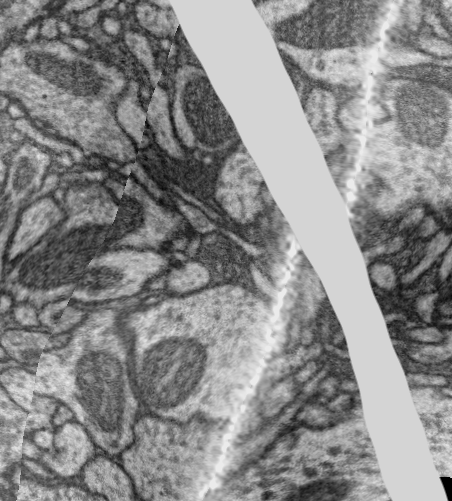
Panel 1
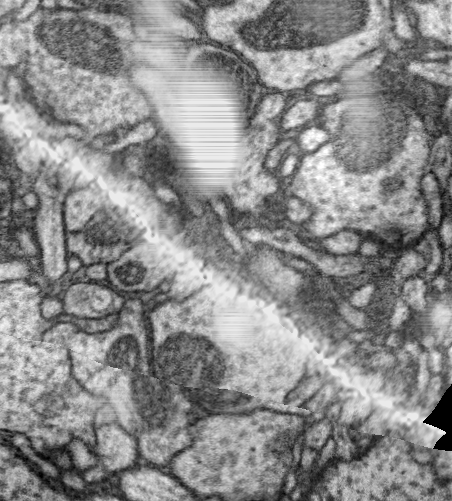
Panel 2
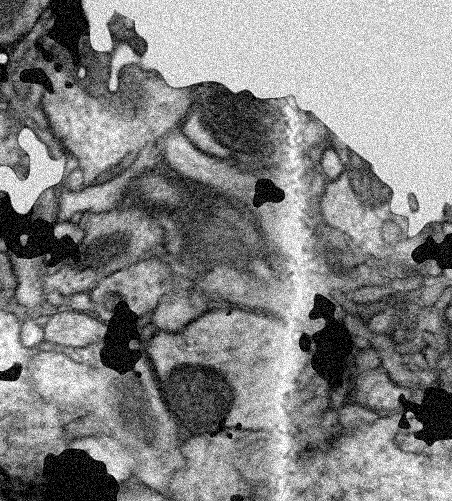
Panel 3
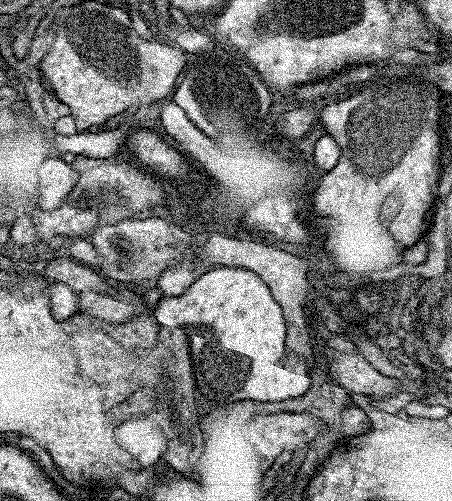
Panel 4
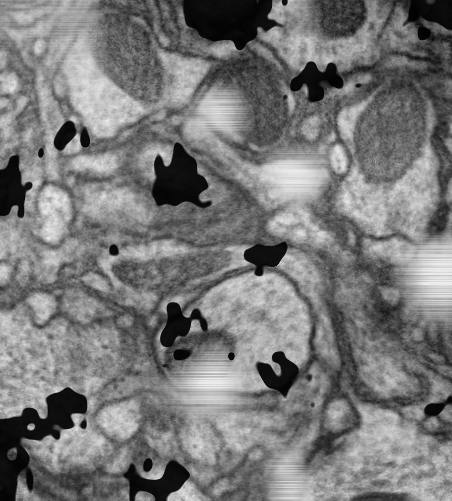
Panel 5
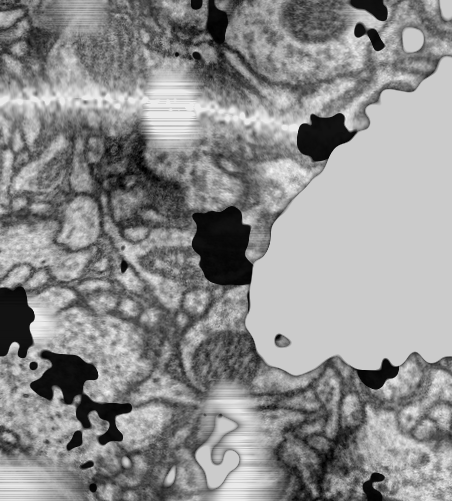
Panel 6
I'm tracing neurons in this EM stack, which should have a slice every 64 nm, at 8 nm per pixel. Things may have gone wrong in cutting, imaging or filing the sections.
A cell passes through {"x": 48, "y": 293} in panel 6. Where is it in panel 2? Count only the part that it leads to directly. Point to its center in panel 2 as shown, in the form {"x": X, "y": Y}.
{"x": 51, "y": 308}

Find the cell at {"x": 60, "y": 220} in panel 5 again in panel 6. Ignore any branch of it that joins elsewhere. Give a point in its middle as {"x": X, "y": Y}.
{"x": 82, "y": 221}

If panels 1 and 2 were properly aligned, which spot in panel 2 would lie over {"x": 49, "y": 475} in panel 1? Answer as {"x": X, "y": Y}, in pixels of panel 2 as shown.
{"x": 74, "y": 480}

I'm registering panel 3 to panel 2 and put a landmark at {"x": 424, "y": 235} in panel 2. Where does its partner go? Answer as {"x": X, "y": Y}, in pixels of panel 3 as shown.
{"x": 431, "y": 273}

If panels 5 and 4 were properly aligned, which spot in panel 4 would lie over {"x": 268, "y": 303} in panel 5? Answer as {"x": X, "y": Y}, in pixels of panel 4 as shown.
{"x": 247, "y": 302}

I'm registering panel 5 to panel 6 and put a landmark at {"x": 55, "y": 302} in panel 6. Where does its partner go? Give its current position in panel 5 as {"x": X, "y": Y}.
{"x": 41, "y": 310}

